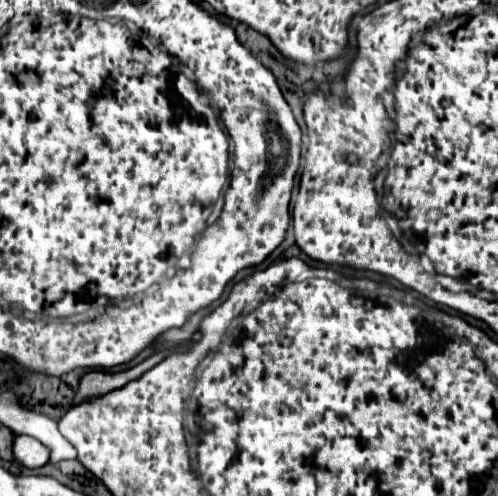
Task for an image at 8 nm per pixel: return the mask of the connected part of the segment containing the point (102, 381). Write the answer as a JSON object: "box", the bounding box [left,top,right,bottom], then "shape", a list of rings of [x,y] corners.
{"box":[74,353,166,403],"shape":[[[156,353],[156,355],[148,357],[148,359],[144,359],[142,363],[138,363],[136,367],[126,369],[126,371],[120,371],[120,373],[104,373],[104,371],[90,371],[90,373],[86,373],[80,379],[80,389],[76,393],[74,403],[80,403],[80,401],[88,399],[90,395],[104,395],[108,391],[114,391],[114,389],[124,387],[128,381],[138,379],[142,375],[142,371],[148,371],[158,361],[162,361],[164,355],[166,353]]]}

